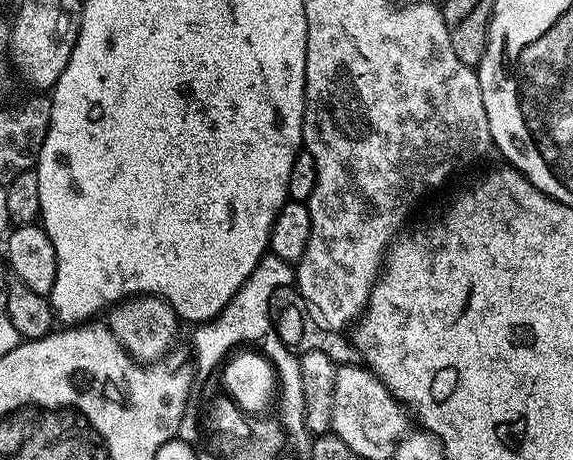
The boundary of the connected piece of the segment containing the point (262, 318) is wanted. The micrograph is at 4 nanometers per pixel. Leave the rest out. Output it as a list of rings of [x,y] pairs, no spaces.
[[[270,252],[266,253],[254,268],[253,274],[246,279],[222,311],[213,320],[204,321],[196,327],[198,329],[193,336],[193,344],[195,364],[201,368],[211,368],[211,364],[219,359],[219,352],[223,352],[227,344],[233,344],[235,340],[243,340],[243,336],[267,336],[267,351],[271,352],[271,356],[275,356],[275,362],[279,364],[280,372],[283,372],[283,392],[287,392],[287,404],[283,404],[287,412],[283,414],[287,420],[288,431],[291,432],[291,436],[299,436],[299,440],[302,440],[307,435],[304,427],[305,370],[296,353],[277,337],[269,314],[269,300],[272,298],[273,290],[290,287],[294,283],[294,278],[295,271],[292,265]]]

